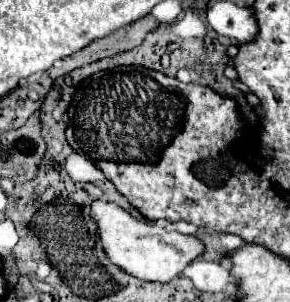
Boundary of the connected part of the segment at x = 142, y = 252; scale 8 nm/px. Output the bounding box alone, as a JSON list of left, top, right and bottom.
[91,201,205,283]

